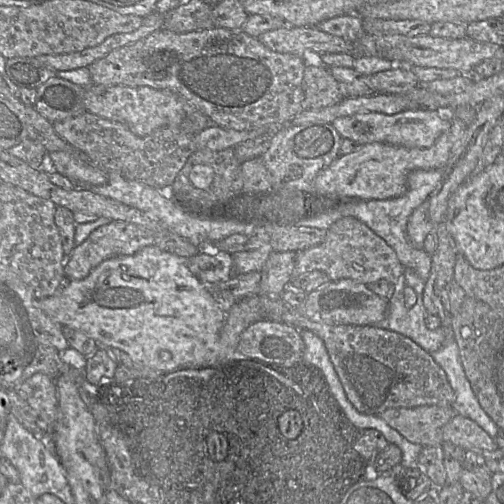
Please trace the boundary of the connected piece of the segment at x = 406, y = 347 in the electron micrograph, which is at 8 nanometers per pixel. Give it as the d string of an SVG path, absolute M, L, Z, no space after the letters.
M259 293L252 297L260 298L261 317L264 320L282 322L298 330L309 330L323 340L347 399L358 412L379 416L388 408L452 406L455 394L445 372L430 353L410 338L372 325L312 321L286 304L282 296Z

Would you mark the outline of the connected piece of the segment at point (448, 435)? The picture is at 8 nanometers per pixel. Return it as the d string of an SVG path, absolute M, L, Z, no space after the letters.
M455 414L442 429L442 439L460 446L464 450L495 450L495 439L490 437L476 422Z

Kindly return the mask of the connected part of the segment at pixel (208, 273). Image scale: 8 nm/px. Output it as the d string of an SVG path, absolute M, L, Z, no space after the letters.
M203 244L199 252L187 259L187 266L194 276L205 285L220 284L235 275L231 254Z

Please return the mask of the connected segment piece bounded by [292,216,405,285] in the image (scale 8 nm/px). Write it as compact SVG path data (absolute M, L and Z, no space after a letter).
M346 216L333 223L327 230L325 240L315 246L297 252L293 278L313 271L325 272L331 281L352 279L365 285L386 279L396 285L405 267L394 249L384 239L360 220Z

